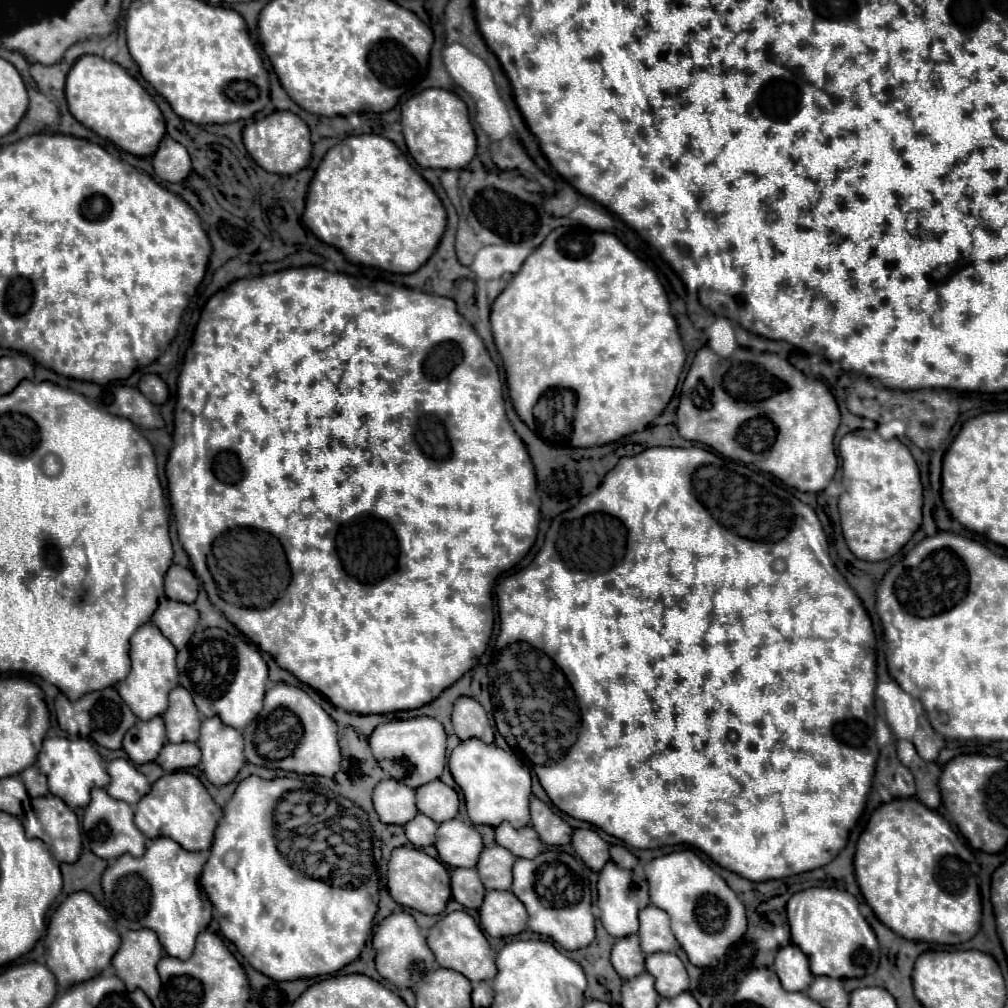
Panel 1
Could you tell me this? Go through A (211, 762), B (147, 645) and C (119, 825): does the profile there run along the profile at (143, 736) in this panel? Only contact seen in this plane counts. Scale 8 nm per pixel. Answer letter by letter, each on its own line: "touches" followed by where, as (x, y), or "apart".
A: apart
B: touches (149, 718)
C: apart

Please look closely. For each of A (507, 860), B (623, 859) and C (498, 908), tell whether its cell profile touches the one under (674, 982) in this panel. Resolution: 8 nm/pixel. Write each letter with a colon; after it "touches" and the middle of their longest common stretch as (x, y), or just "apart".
A: apart
B: apart
C: apart

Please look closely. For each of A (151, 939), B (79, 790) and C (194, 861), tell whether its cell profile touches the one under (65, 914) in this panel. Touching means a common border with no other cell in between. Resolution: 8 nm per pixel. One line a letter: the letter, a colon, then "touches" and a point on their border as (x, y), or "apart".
A: touches (116, 951)
B: apart
C: touches (111, 916)

